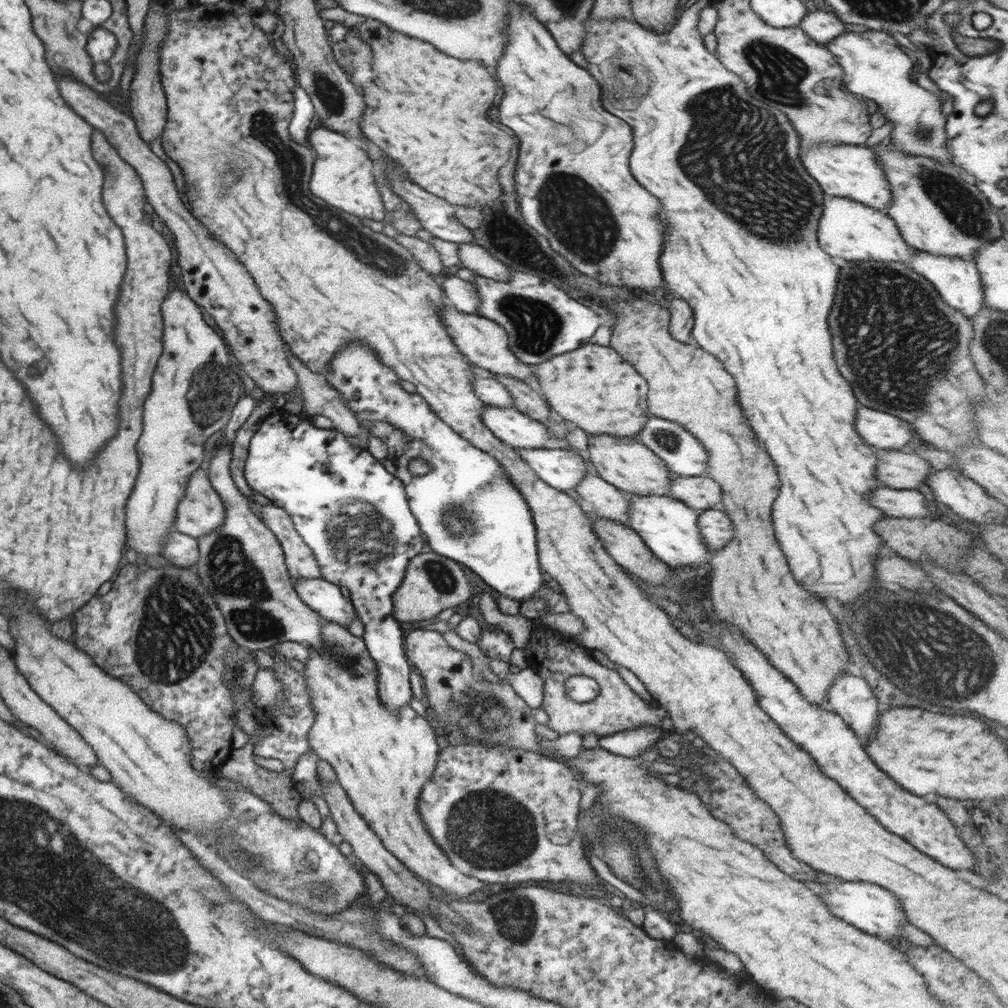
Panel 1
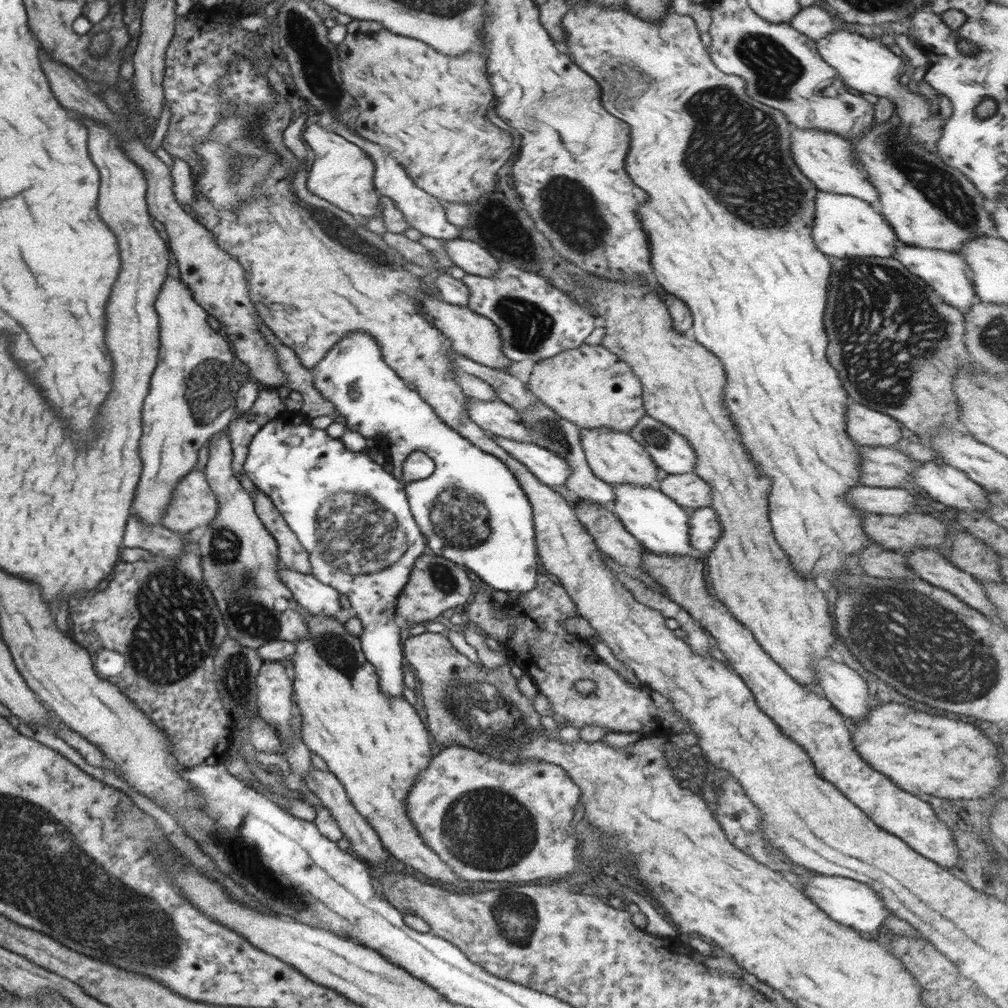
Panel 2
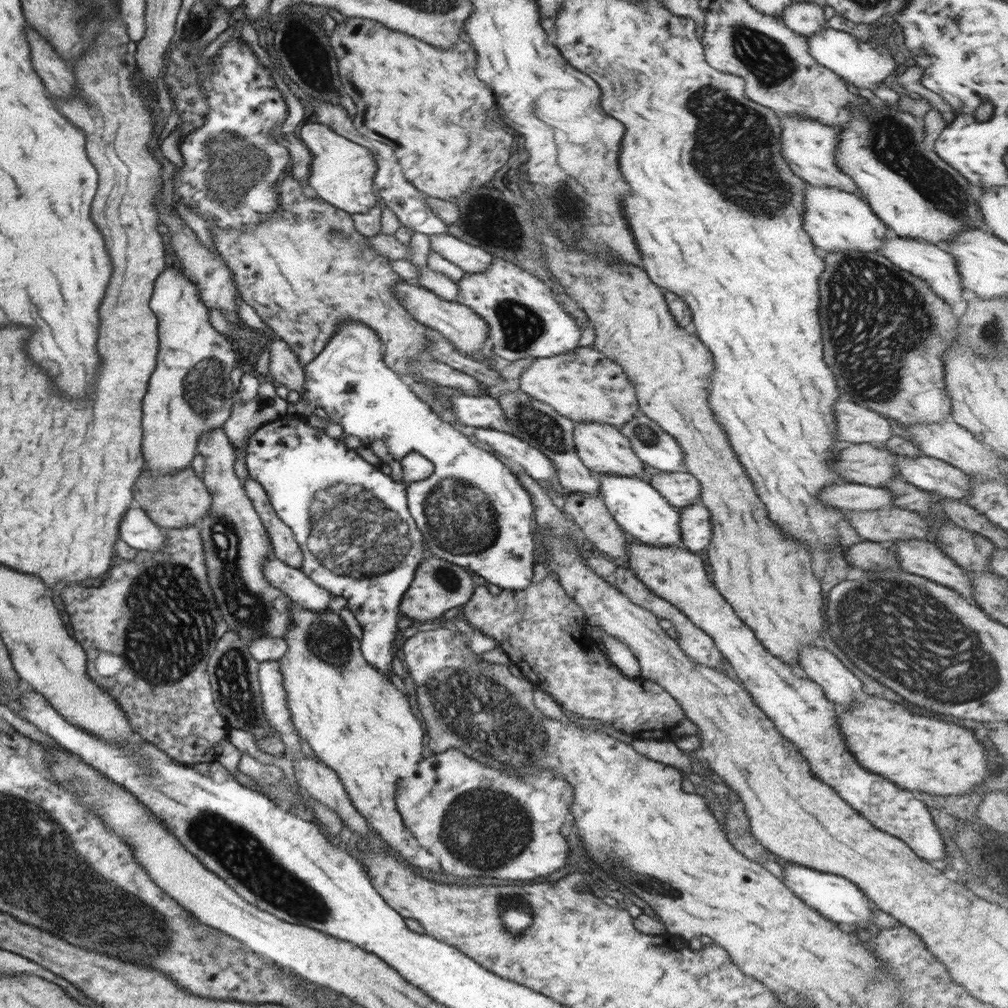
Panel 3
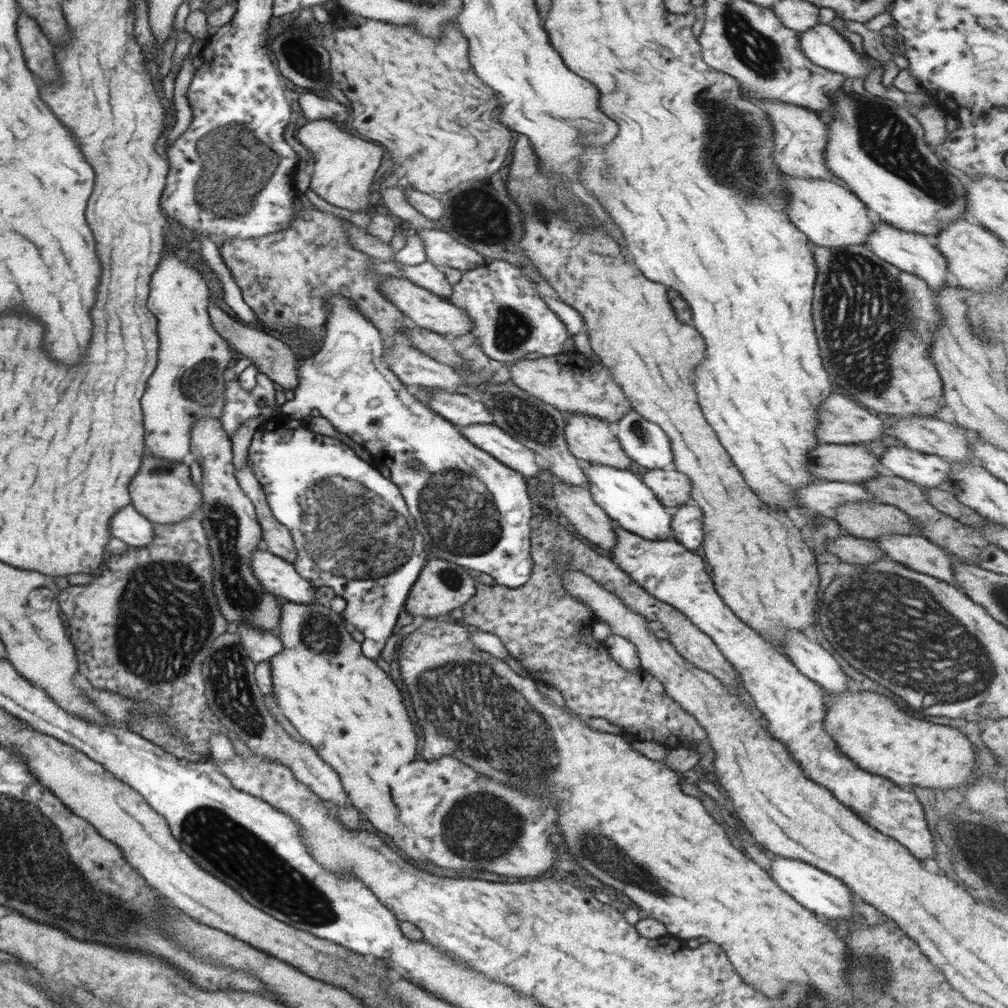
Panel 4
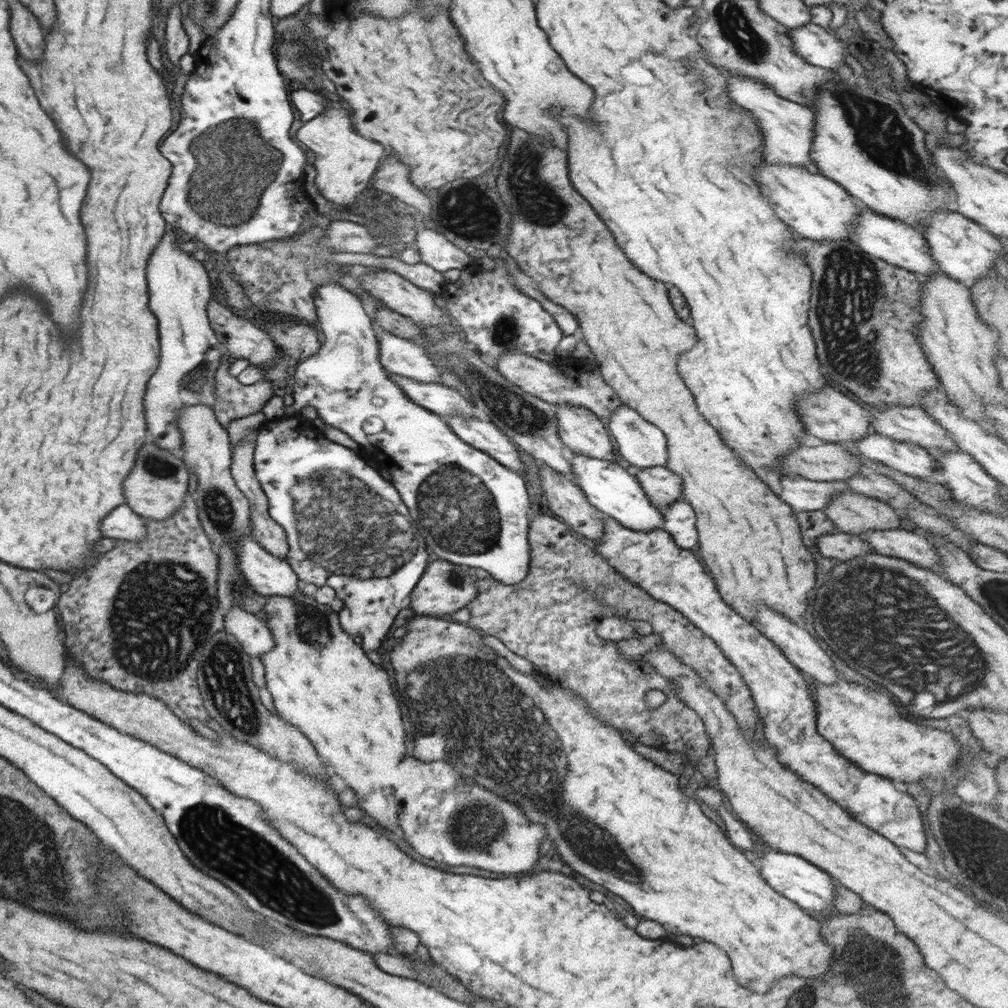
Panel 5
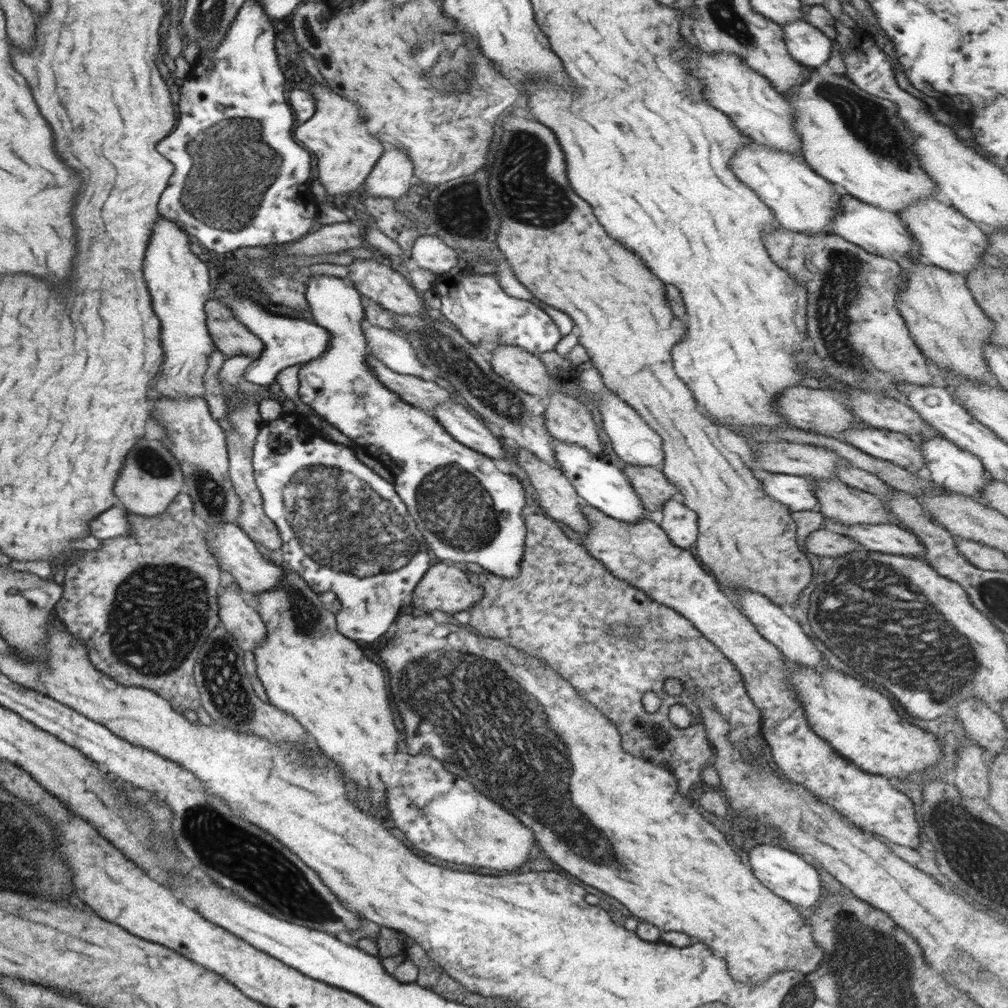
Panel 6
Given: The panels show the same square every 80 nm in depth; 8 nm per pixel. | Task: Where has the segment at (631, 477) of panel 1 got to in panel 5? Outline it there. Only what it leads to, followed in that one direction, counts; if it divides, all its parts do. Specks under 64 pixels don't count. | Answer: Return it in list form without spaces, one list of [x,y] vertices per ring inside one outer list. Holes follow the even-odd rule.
[[[562,403],[555,405],[557,433],[574,453],[615,462],[606,421],[590,409]]]

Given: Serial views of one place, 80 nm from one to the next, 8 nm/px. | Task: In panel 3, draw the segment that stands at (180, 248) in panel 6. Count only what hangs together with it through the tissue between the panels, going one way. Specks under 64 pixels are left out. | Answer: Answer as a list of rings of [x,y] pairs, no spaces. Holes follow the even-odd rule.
[[[166,267],[154,281],[149,307],[157,316],[159,334],[158,364],[149,377],[142,401],[143,426],[142,454],[154,476],[171,475],[190,466],[197,454],[197,442],[203,432],[221,428],[229,419],[236,396],[230,371],[237,364],[239,351],[233,341],[220,334],[211,324],[209,308],[201,301],[198,285],[182,270]]]

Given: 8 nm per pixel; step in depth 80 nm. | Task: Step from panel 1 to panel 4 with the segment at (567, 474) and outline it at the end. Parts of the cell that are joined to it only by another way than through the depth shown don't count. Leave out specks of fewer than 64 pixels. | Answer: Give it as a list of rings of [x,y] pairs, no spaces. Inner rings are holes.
[[[474,423],[456,427],[478,448],[489,452],[496,460],[519,472],[525,478],[539,474],[544,467],[533,450],[526,448],[494,424]]]

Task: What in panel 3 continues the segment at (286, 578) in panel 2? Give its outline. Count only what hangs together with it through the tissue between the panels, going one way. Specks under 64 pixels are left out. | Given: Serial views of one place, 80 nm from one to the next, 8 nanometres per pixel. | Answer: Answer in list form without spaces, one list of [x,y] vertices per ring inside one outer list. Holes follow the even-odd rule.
[[[272,557],[264,562],[266,581],[280,589],[294,605],[307,608],[310,612],[330,610],[328,602],[334,597],[330,591],[315,584],[300,569],[286,566],[282,560]]]

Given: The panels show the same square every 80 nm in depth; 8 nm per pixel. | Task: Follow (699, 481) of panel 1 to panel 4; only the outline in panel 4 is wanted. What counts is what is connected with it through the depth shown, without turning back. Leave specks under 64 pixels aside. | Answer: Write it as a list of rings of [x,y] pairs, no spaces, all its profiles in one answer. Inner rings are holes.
[[[649,469],[642,482],[650,488],[665,507],[675,509],[691,503],[691,480],[682,472],[668,469]]]

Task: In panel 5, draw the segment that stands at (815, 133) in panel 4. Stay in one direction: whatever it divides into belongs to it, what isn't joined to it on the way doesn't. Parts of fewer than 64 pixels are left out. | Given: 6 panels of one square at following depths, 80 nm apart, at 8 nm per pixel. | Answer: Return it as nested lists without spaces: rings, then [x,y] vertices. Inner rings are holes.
[[[720,69],[724,77],[728,77],[728,93],[730,99],[742,107],[742,111],[750,113],[764,135],[764,158],[769,163],[779,165],[796,165],[804,167],[812,173],[818,173],[815,162],[811,159],[812,144],[814,144],[813,120],[814,113],[808,107],[784,100],[776,96],[770,88],[760,84],[758,80],[728,74],[728,70]]]

